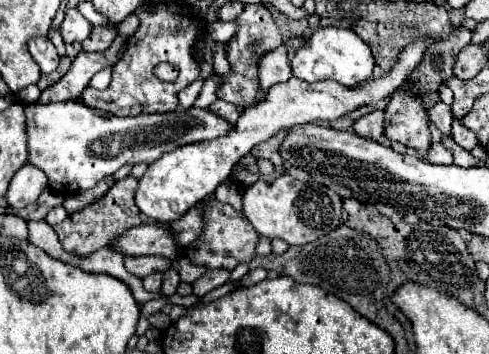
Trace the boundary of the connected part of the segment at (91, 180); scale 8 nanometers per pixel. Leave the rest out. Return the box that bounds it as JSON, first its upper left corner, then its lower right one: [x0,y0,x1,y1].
[28,100,234,194]

